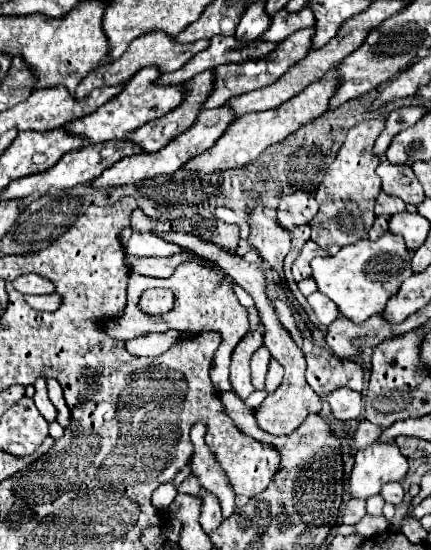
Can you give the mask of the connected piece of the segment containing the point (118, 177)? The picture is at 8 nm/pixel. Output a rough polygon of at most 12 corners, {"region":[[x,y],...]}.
{"region":[[202,110],[196,124],[158,152],[122,158],[94,188],[172,174],[206,152],[238,116]]}

